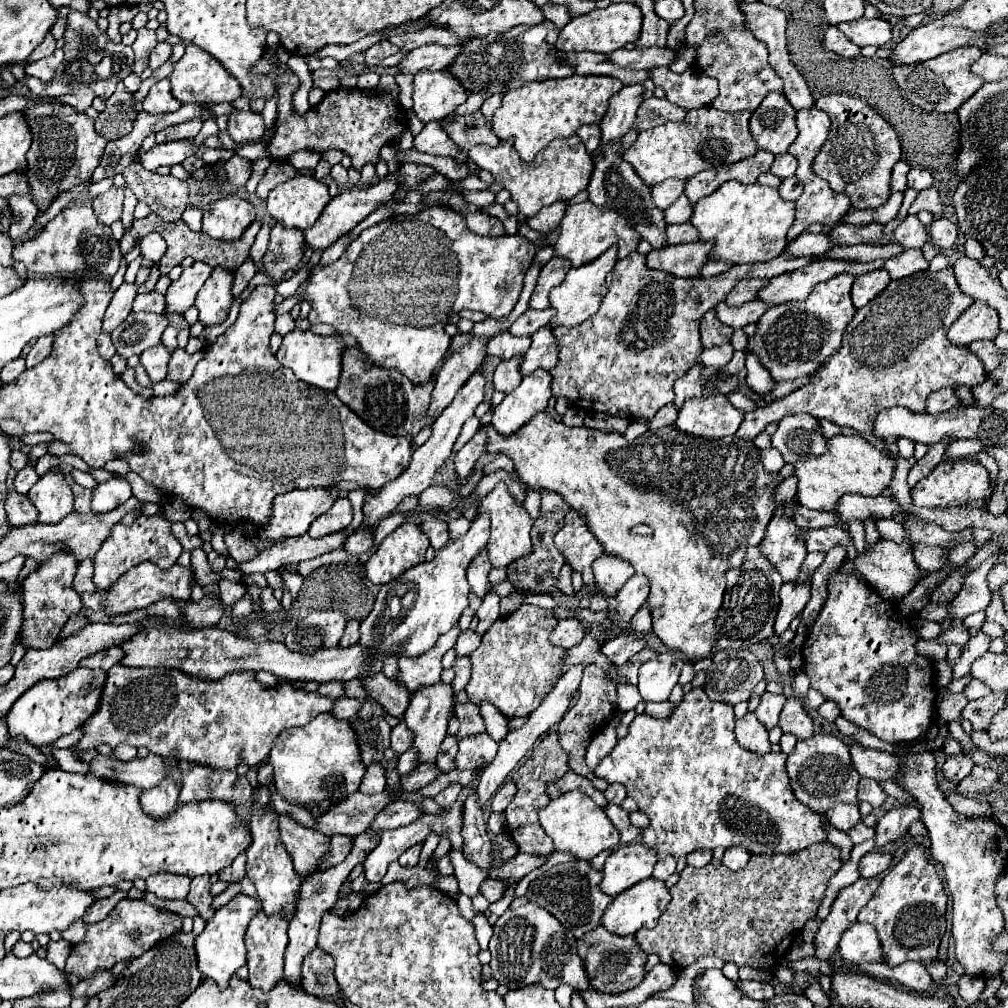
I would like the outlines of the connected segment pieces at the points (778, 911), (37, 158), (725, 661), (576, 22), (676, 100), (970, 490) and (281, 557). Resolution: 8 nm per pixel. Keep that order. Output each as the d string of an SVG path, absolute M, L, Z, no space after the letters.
M827 840L795 854L753 856L747 866L737 872L727 870L725 866L715 868L713 864L707 864L703 868L685 866L679 882L669 890L673 900L661 914L657 926L651 930L639 930L635 934L635 940L645 954L659 954L661 962L673 970L677 970L681 964L689 966L697 958L713 954L725 962L735 962L737 966L749 964L759 970L775 968L783 960L783 956L787 956L797 932L801 932L805 922L817 914L829 878L841 866L841 850Z
M35 102L23 112L23 116L33 136L33 144L27 152L31 196L39 210L47 210L57 194L91 178L93 170L101 162L107 140L95 132L93 120L89 116L67 104L63 106L57 102Z
M727 650L713 656L703 690L711 700L737 704L749 700L751 690L763 678L761 662L749 650Z
M611 4L603 10L593 10L573 18L569 26L559 32L555 48L561 52L613 52L623 48L627 42L635 42L641 34L641 10L635 4Z
M661 66L651 70L649 78L665 90L670 102L687 110L707 106L717 96L717 82L701 70L689 68L683 74L676 74Z
M945 460L935 466L935 470L917 482L917 486L911 490L913 504L917 506L961 506L971 500L987 500L991 496L993 488L989 486L989 472L973 462L973 460Z
M345 530L327 534L323 538L313 540L309 534L297 536L297 538L287 538L283 542L273 544L271 548L259 552L253 560L245 562L239 566L239 570L243 574L253 574L253 572L261 572L265 574L267 570L277 570L283 564L297 564L301 560L309 560L309 558L317 558L325 552L333 552L345 546L347 542L347 534Z

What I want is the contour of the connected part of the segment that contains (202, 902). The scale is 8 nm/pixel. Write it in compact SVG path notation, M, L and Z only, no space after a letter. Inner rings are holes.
M197 876L191 882L191 892L187 894L187 902L191 902L197 908L199 916L203 920L211 920L213 918L215 908L211 906L213 904L213 894L211 894L209 876Z

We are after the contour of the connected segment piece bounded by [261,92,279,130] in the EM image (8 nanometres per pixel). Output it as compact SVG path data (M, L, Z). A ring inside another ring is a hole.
M275 92L275 94L265 102L265 108L263 108L263 112L261 112L267 130L269 130L269 128L273 126L273 122L277 120L277 100L279 100L279 94Z

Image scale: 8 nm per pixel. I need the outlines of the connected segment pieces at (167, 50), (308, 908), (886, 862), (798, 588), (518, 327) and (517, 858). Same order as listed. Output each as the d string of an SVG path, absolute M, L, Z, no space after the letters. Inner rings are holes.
M159 42L157 46L155 46L155 50L151 52L151 60L149 60L149 68L151 70L155 70L155 68L159 68L163 62L167 62L167 58L171 56L171 44L169 42Z
M359 834L355 836L355 842L353 842L353 850L349 852L349 856L337 864L337 866L331 866L323 872L313 872L305 878L303 882L303 890L299 892L299 902L297 902L297 912L295 912L295 918L289 922L289 946L285 950L285 968L283 968L283 978L285 982L289 982L293 988L299 988L301 986L301 964L305 960L305 956L317 948L317 934L319 934L319 922L321 922L321 916L331 910L331 906L337 902L337 894L339 894L339 888L341 884L345 882L345 878L349 876L349 872L365 858L367 852L371 852L379 842L379 834Z
M871 850L867 852L859 862L859 872L863 878L873 878L889 870L891 866L891 854L883 850Z
M785 582L779 596L781 596L781 604L779 604L779 612L777 612L777 620L775 620L775 636L779 636L781 632L785 632L789 628L789 622L801 614L801 610L805 608L807 600L809 600L809 590L811 590L811 582Z
M529 308L527 312L523 312L513 322L509 332L513 336L533 336L539 328L547 326L553 316L555 316L555 310L551 310L551 308L547 308L547 310L533 310L533 308Z
M515 854L511 860L505 860L499 866L499 880L507 880L509 884L515 884L517 880L521 880L523 876L527 876L529 872L533 872L535 868L539 868L545 862L545 858L535 858L533 854Z

